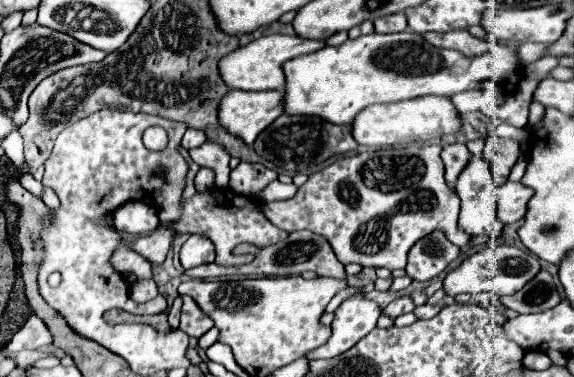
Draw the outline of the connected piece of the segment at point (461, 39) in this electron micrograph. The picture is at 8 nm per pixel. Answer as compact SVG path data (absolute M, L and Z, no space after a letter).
M452 31L452 33L426 33L424 35L426 41L430 41L430 45L434 47L444 47L444 49L454 49L460 51L466 57L474 57L474 55L482 55L488 51L488 41L476 39L472 37L468 31Z

